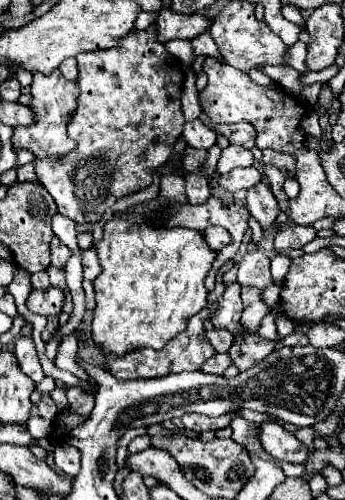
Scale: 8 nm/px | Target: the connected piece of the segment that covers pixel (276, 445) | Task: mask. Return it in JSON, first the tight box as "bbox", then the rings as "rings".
{"bbox":[261,422,309,464],"rings":[[[267,422],[261,426],[261,444],[267,454],[281,462],[303,464],[309,456],[309,450],[303,442],[299,442],[291,432],[281,428],[277,422]]]}

